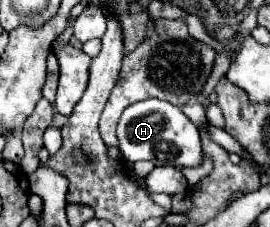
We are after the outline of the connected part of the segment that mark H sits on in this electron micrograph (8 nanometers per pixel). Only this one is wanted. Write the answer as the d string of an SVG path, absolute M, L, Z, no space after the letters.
M145 99L129 105L117 125L119 151L131 163L149 159L155 165L173 165L173 167L199 167L203 163L201 149L201 131L191 119L181 111L181 107L171 105L161 99Z

